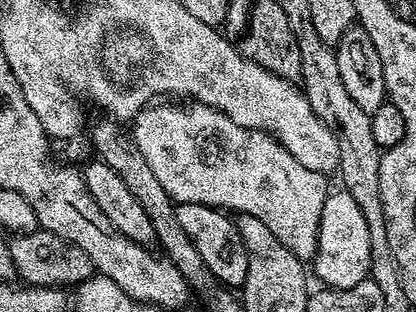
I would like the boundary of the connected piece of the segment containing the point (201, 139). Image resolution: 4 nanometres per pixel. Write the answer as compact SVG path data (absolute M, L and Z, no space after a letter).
M154 103L142 110L132 122L132 136L141 154L152 167L152 175L164 187L171 200L177 204L200 203L212 205L223 211L235 214L256 215L272 230L272 235L292 251L304 263L313 262L318 250L318 232L320 231L320 211L328 192L327 174L311 171L298 160L292 159L288 151L269 133L240 127L232 123L228 115L216 111L207 105L197 103Z

